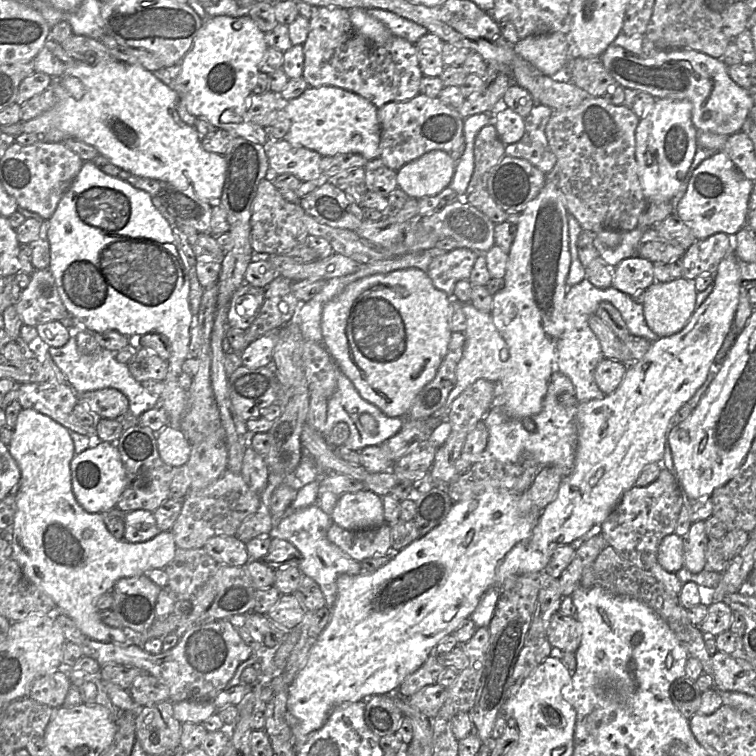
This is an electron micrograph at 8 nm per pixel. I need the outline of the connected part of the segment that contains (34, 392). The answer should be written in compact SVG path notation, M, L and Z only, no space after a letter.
M50 382L18 383L16 390L17 401L23 408L45 414L69 431L99 440L95 427L83 425L74 415L74 406L79 400L70 385Z

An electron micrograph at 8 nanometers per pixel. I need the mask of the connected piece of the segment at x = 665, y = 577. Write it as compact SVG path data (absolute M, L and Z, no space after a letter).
M662 468L658 478L647 486L634 486L626 491L618 504L597 529L607 544L625 560L646 571L662 583L667 590L679 595L683 583L675 573L662 568L658 562L658 549L662 540L675 533L683 504L682 490L675 477Z

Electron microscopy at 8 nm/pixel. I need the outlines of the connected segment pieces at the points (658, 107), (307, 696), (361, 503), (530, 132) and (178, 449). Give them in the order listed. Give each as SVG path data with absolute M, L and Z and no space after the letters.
M658 98L646 116L640 118L635 133L635 156L640 185L646 199L671 200L679 191L698 148L698 130L691 116L690 101Z
M487 491L472 499L454 502L445 520L426 535L416 539L401 551L394 552L390 561L372 573L358 575L341 574L337 579L337 599L332 606L331 616L326 628L313 642L305 664L288 687L287 710L294 716L295 724L291 726L295 752L307 739L308 735L320 729L327 721L330 713L337 706L363 699L365 696L391 694L397 691L401 682L417 670L431 655L440 640L452 634L465 620L470 618L485 592L496 584L498 569L509 551L521 540L528 537L541 511L531 500L527 499L526 491L512 494L506 491Z
M366 489L356 493L345 493L338 497L331 519L339 527L352 531L383 525L383 498Z
M536 104L525 118L525 132L522 138L506 145L505 155L529 161L544 174L555 166L557 158L550 148L545 128L553 110L545 105Z
M167 426L157 432L157 445L159 455L166 464L173 467L187 464L192 444L180 427Z

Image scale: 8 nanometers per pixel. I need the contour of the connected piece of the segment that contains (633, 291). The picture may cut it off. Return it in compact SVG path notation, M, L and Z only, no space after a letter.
M638 256L622 260L612 273L612 287L631 297L647 290L655 282L653 263Z

